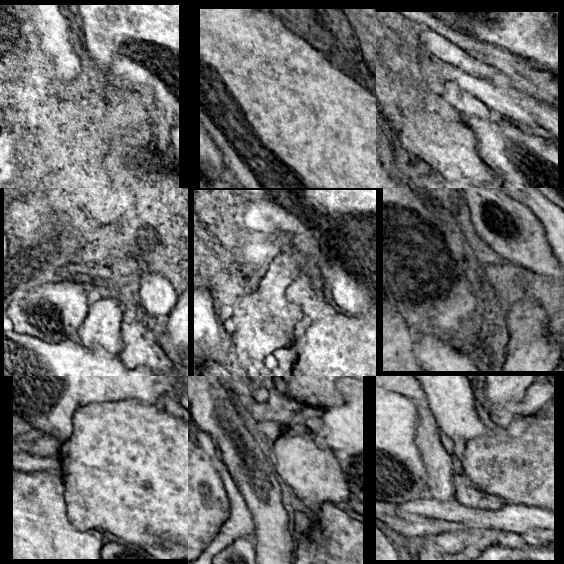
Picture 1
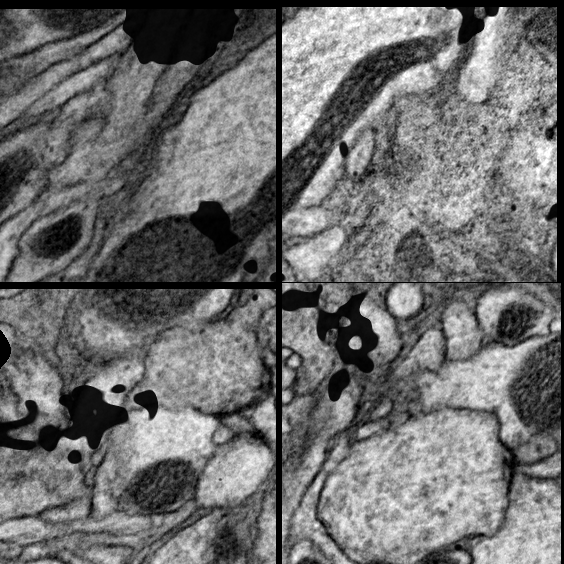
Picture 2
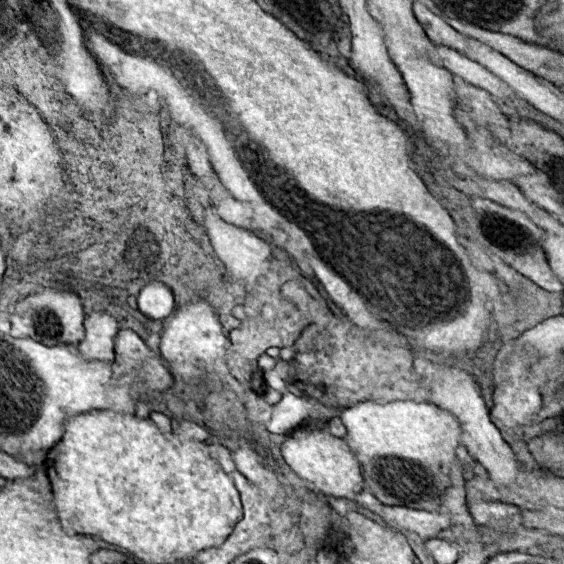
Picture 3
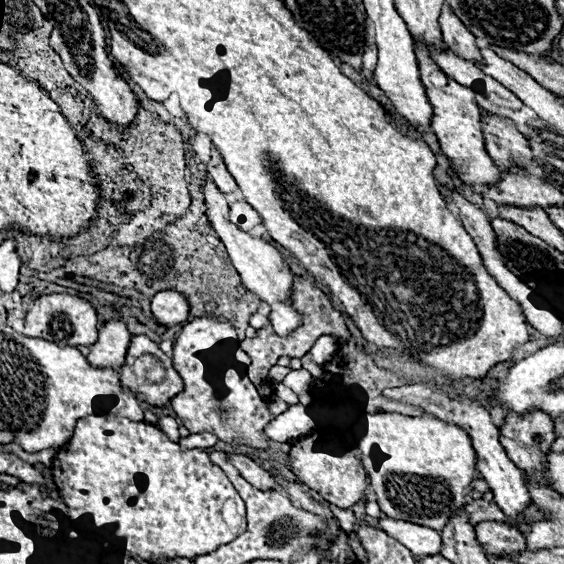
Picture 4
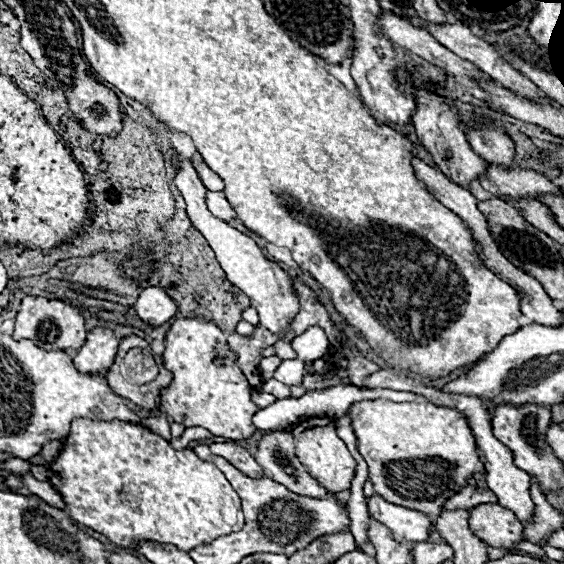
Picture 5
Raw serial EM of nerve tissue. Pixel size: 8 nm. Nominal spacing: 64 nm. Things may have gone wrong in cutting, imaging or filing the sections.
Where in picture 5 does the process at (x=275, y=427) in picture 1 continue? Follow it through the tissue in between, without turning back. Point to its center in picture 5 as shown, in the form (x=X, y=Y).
(x=332, y=404)

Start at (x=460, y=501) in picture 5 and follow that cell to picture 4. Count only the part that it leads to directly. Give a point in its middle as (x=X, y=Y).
(x=480, y=510)

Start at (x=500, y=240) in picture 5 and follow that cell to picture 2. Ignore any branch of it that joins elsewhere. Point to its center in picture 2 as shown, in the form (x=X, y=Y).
(x=53, y=240)

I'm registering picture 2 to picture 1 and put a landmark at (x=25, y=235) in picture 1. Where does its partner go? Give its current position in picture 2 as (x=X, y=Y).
(x=534, y=242)

